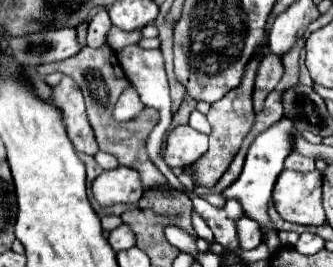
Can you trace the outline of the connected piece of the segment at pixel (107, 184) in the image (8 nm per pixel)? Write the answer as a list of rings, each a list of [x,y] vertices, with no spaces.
[[[118,165],[116,169],[108,169],[100,177],[96,177],[92,193],[100,205],[138,203],[144,189],[134,169]]]

